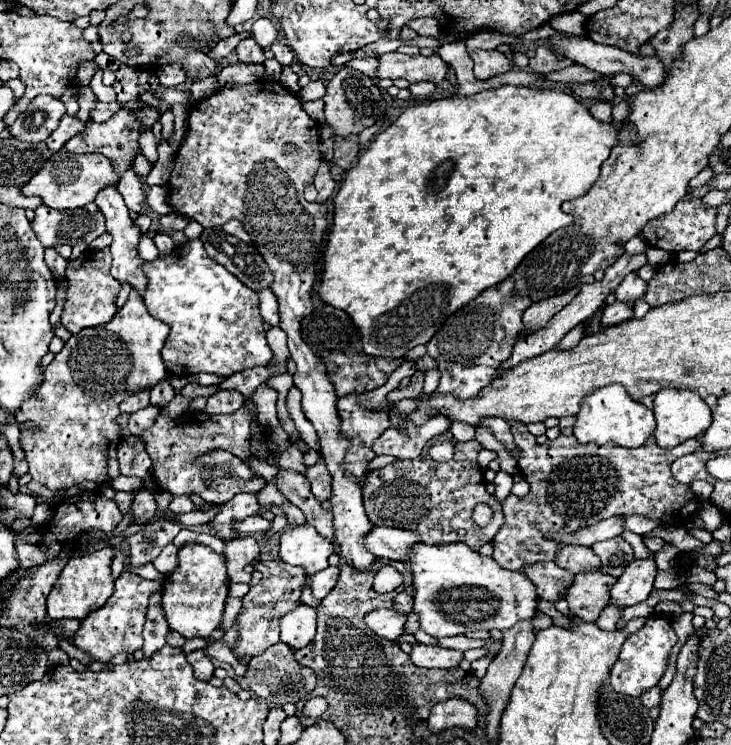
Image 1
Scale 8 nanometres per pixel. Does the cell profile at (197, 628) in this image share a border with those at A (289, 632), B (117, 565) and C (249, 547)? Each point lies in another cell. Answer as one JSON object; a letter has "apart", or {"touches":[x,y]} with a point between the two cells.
{"A":"apart","B":"apart","C":{"touches":[226,571]}}

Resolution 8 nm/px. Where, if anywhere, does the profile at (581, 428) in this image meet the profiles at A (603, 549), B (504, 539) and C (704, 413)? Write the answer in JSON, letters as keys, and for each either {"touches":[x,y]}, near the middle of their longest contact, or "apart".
{"A":"apart","B":{"touches":[584,443]},"C":{"touches":[655,422]}}

